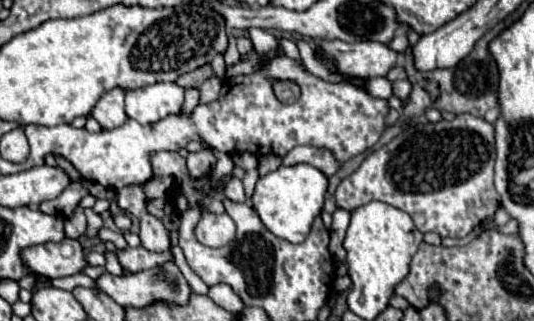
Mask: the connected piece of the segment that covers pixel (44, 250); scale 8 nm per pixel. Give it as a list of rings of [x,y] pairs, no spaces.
[[[63,239],[61,243],[35,245],[25,249],[21,257],[33,273],[39,273],[51,279],[77,275],[87,267],[83,247],[77,239]]]

